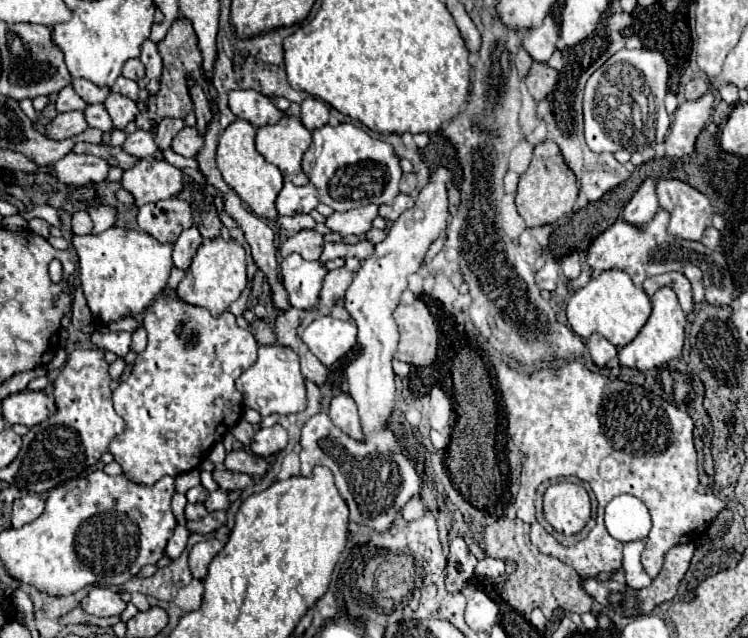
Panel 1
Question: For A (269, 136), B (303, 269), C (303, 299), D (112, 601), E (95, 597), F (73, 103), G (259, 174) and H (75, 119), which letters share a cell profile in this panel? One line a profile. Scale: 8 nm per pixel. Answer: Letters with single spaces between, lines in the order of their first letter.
A
B C
D E
F
G
H

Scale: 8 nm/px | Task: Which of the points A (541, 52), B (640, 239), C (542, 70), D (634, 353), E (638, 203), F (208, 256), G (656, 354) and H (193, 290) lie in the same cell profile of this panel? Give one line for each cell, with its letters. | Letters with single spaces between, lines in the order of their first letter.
A
B
C
D G
E
F H

